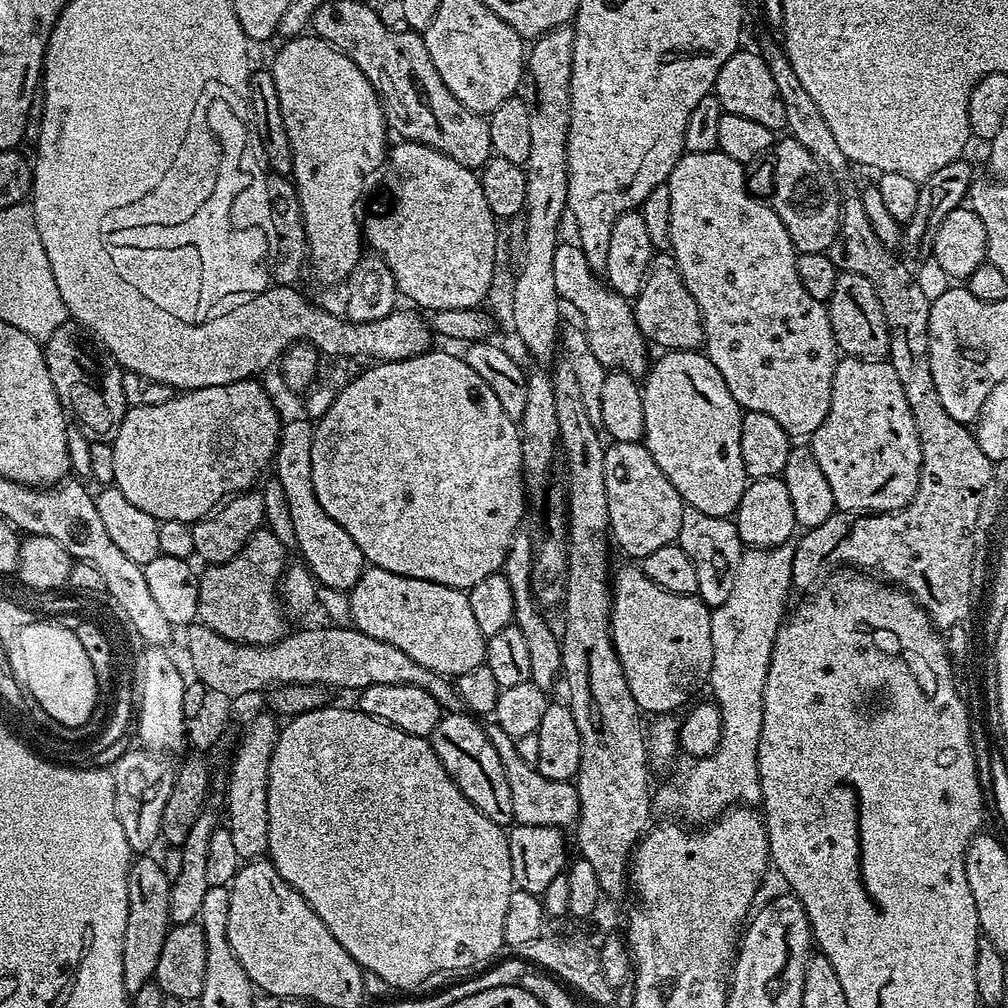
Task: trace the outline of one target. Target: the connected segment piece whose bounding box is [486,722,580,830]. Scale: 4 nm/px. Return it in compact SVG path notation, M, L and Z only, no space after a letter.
M494 722L487 725L486 731L494 750L498 750L498 759L502 761L502 770L506 770L506 782L510 786L510 802L514 806L513 821L526 826L554 826L564 830L579 817L580 802L578 790L572 780L545 778L536 765L524 761L516 749L516 741L506 734Z

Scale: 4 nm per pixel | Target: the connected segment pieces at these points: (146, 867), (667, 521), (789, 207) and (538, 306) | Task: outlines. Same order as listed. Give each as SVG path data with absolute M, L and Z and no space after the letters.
M137 855L133 859L128 872L128 917L122 946L122 982L130 994L153 983L158 954L162 954L162 942L166 942L170 927L171 889L172 881L163 873L161 861L155 855Z
M612 442L604 449L606 506L610 506L611 539L628 556L642 558L661 546L677 543L682 530L684 499L674 490L670 478L658 470L648 445L641 442Z
M784 138L774 148L776 165L772 168L772 208L782 218L797 253L827 252L840 229L842 192L836 189L837 177L796 140Z
M565 26L535 37L526 52L526 84L532 87L530 95L530 158L526 165L526 221L522 246L524 257L516 272L516 285L512 288L512 328L524 348L536 360L551 361L557 355L556 343L560 340L560 308L562 301L554 286L554 250L561 243L560 223L568 212L568 127L572 113L570 74L574 58L574 31Z

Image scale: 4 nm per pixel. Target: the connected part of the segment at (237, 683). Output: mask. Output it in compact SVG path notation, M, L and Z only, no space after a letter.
M193 622L187 625L186 632L188 637L185 638L184 644L188 647L188 660L192 663L192 672L197 681L203 684L209 693L217 692L219 695L226 695L229 698L236 698L236 696L248 696L251 692L263 693L265 690L271 689L273 686L282 684L318 684L325 689L333 690L332 688L353 688L359 690L361 688L369 688L370 686L418 686L422 690L426 690L430 694L430 698L437 700L441 709L448 712L461 711L462 705L460 703L460 696L456 693L455 683L449 677L439 676L434 670L430 670L426 666L422 666L418 662L414 662L414 658L410 658L410 654L404 653L403 650L398 650L398 646L390 646L390 642L378 642L378 638L370 638L370 634L359 632L354 626L327 626L328 628L304 628L301 632L289 631L281 640L276 641L275 644L267 646L257 646L255 644L239 644L233 640L222 638L222 634L218 634L214 630L210 630L205 624Z

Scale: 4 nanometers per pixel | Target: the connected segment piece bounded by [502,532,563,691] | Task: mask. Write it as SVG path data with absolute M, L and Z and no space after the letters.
M518 532L512 539L508 548L507 558L504 560L502 569L504 577L510 583L510 590L514 595L515 618L513 623L517 624L526 639L526 646L530 653L531 680L544 691L549 691L551 685L559 679L563 668L561 666L561 648L559 637L552 632L545 618L540 614L541 609L535 602L532 594L532 558L534 555L534 540Z

